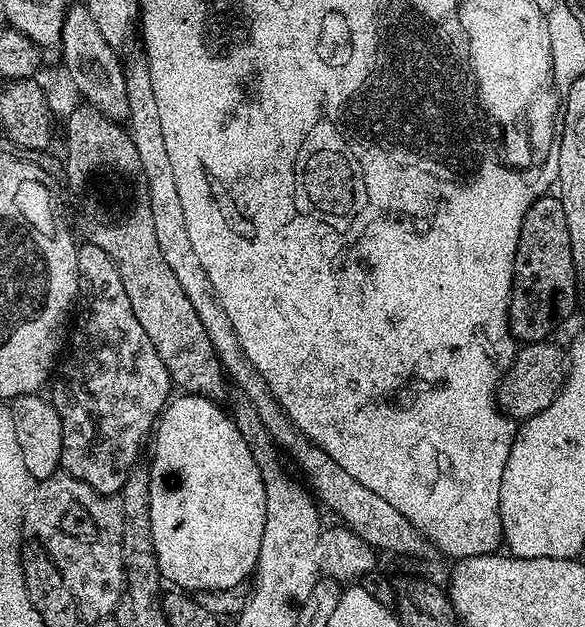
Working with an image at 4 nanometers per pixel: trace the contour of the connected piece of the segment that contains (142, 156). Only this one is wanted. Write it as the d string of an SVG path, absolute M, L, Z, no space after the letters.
M137 52L128 59L124 59L125 79L127 80L127 108L129 120L127 129L131 143L139 154L139 161L143 166L143 173L147 178L148 195L151 200L152 222L155 224L156 241L160 251L167 260L168 267L175 272L180 287L183 288L195 313L207 332L208 339L214 346L217 358L221 361L224 372L235 385L241 389L240 393L259 412L259 420L263 420L263 428L271 432L278 447L281 447L295 461L301 465L305 473L304 481L316 496L322 507L334 510L340 521L354 530L367 545L372 546L378 552L386 550L389 554L402 554L405 558L429 558L435 554L435 547L429 541L428 536L419 532L399 508L394 508L371 492L371 488L363 488L355 476L347 476L331 456L327 456L325 450L321 450L314 442L310 442L304 434L298 430L297 425L287 416L287 412L279 404L279 400L271 392L267 380L259 376L255 364L247 360L243 350L243 344L231 324L231 316L223 310L223 304L217 299L215 288L211 288L211 280L207 280L207 272L203 264L199 264L199 255L191 244L191 236L187 232L187 219L183 217L183 204L179 200L179 188L175 185L175 171L171 169L171 156L167 153L167 143L163 137L163 123L159 116L159 104L155 101L155 87L151 85L151 72L149 60L144 53Z

